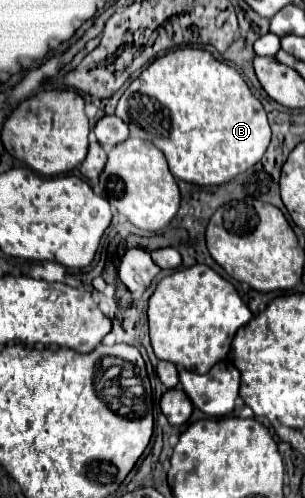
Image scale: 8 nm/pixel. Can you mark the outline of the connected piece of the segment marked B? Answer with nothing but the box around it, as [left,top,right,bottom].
[116,47,270,185]

